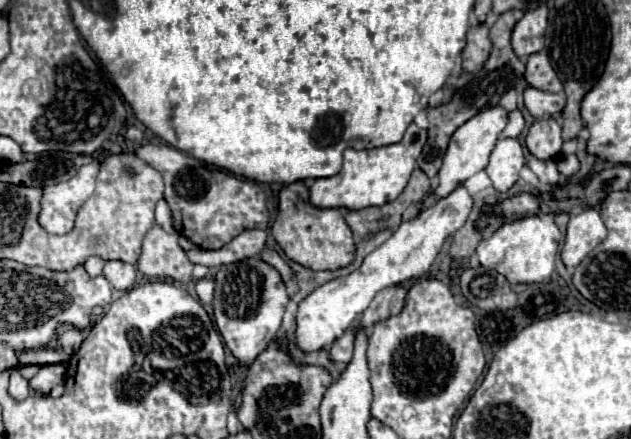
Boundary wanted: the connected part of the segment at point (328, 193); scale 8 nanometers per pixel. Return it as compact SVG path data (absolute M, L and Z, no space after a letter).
M416 124L408 126L406 136L398 144L372 148L372 150L352 150L344 152L344 166L338 176L332 178L318 178L310 186L310 202L316 208L348 208L348 210L362 210L368 206L382 206L396 200L404 186L410 180L410 174L416 166L416 158L422 152L426 142L426 130L418 128Z

